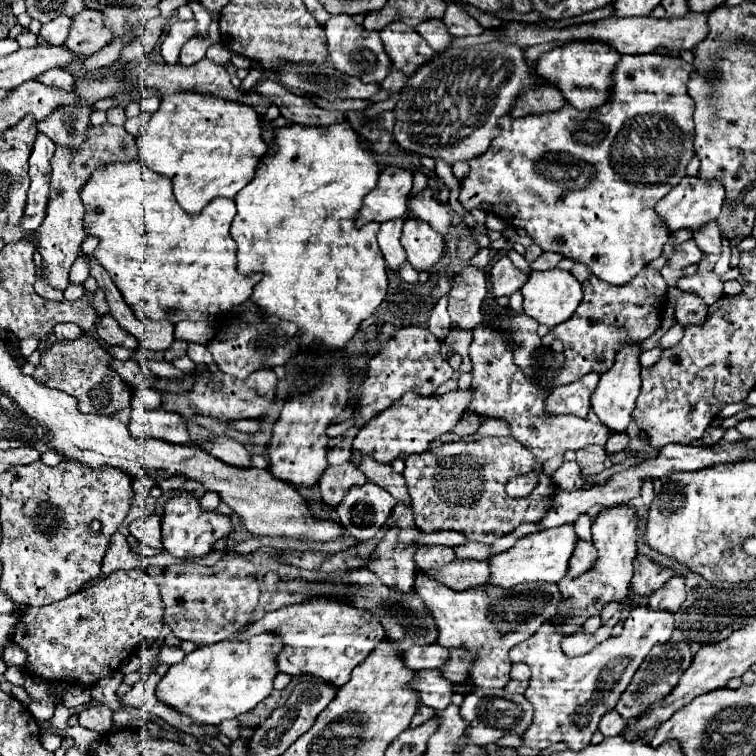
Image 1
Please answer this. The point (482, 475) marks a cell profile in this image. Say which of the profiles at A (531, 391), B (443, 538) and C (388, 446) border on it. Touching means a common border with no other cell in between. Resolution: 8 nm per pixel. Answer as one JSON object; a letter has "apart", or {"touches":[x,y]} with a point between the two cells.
{"A":{"touches":[527,447]},"B":{"touches":[449,529]},"C":{"touches":[416,453]}}

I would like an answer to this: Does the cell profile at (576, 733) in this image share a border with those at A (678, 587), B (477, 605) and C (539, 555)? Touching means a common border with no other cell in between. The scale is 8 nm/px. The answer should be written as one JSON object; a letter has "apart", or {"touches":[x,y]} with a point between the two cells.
{"A":{"touches":[660,608]},"B":{"touches":[523,641]},"C":"apart"}

